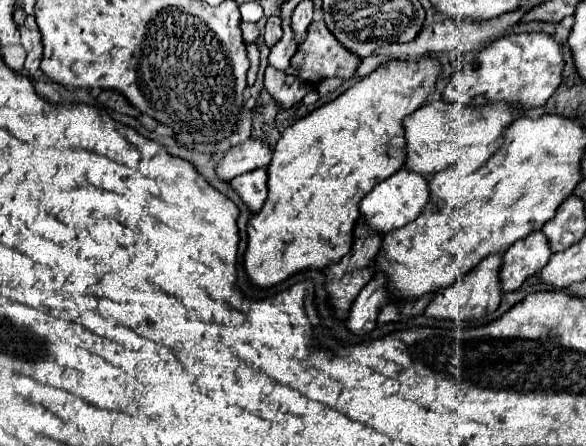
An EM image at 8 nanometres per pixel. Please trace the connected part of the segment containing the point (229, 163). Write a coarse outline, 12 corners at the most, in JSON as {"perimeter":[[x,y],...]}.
{"perimeter":[[248,139],[218,163],[216,175],[230,181],[268,167],[272,147]]}

